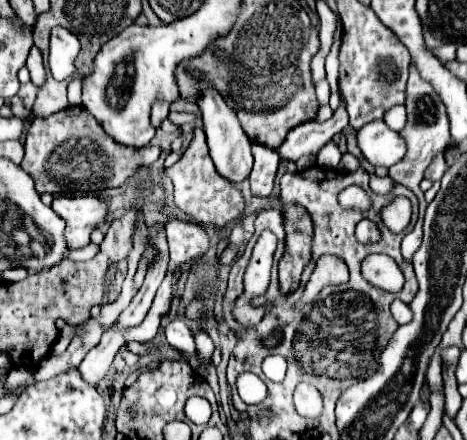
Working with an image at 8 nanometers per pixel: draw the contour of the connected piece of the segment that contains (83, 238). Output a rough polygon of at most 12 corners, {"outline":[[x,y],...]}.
{"outline":[[94,195],[54,197],[52,209],[66,221],[68,249],[90,243],[106,217]]}

